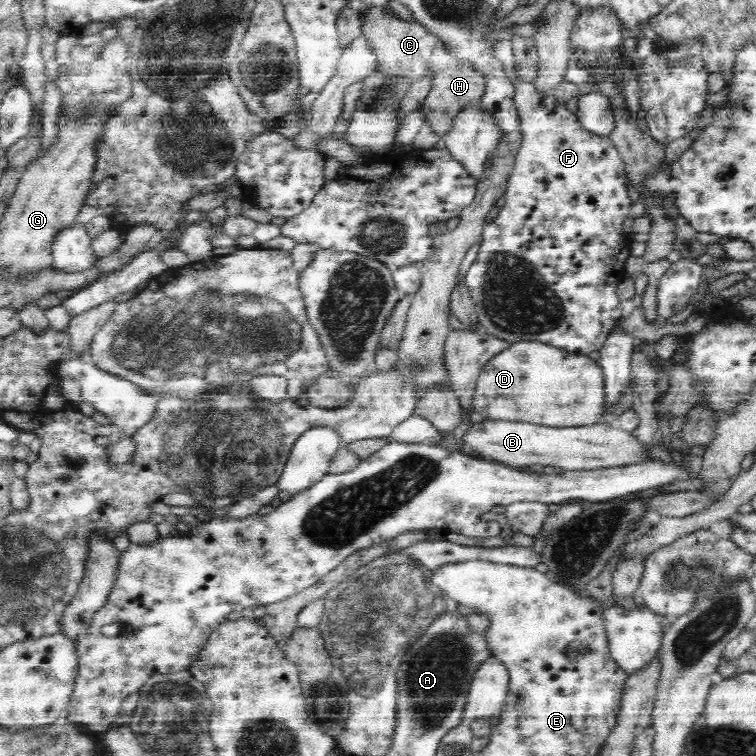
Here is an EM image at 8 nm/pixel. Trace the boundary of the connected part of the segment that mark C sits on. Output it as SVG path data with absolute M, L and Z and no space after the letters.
M368 9L366 12L366 15L362 15L362 19L364 19L362 32L368 35L368 39L374 47L378 69L389 72L393 76L405 76L411 81L430 78L432 73L428 64L431 61L432 50L436 46L436 42L440 42L438 33L434 33L432 29L428 29L420 22L408 24L398 17L385 16L382 9Z

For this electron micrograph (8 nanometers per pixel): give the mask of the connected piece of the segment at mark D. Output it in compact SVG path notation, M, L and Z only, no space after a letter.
M538 341L513 342L492 355L478 378L472 404L485 421L526 422L553 428L596 425L609 410L604 371L598 360Z

